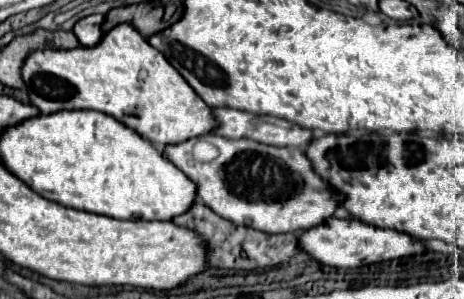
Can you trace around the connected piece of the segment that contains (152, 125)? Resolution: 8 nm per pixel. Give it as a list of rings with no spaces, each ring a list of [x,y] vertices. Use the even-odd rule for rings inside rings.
[[[116,25],[94,47],[32,51],[22,65],[22,81],[30,103],[38,107],[40,113],[56,113],[60,109],[102,111],[106,115],[112,115],[126,127],[134,129],[138,135],[142,135],[156,147],[164,147],[168,143],[182,143],[214,129],[214,121],[210,121],[210,107],[176,73],[176,69],[166,61],[166,57],[154,47],[150,47],[132,25]]]

